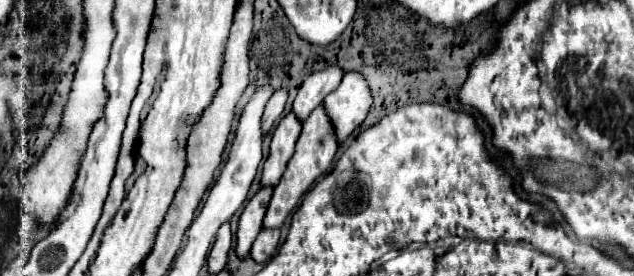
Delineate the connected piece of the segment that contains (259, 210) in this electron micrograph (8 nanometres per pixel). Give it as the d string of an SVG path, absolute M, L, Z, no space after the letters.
M263 187L245 207L239 219L239 231L237 231L237 247L235 253L239 259L245 259L249 255L249 249L253 241L257 239L257 233L263 229L263 217L267 211L267 205L271 201L271 187Z

